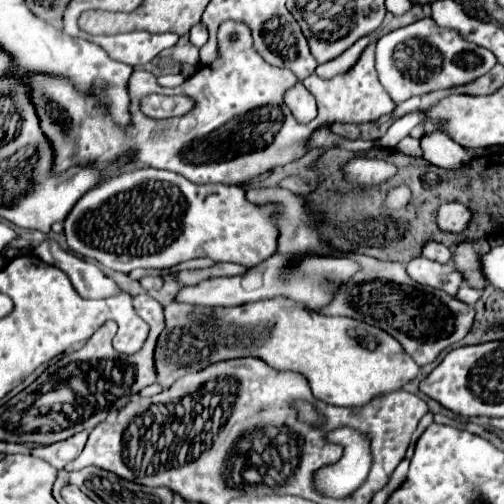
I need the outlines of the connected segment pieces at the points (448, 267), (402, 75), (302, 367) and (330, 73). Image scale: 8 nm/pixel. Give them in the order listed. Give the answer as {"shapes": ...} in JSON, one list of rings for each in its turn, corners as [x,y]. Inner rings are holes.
{"shapes":[[[[416,257],[406,265],[406,271],[416,283],[428,285],[428,287],[434,287],[434,289],[442,289],[452,297],[456,297],[460,285],[464,283],[464,277],[456,269],[454,261],[442,265],[442,263],[430,261],[426,257]]],[[[432,17],[390,31],[376,41],[378,79],[396,105],[410,97],[420,97],[438,89],[452,89],[456,85],[476,81],[496,63],[498,61],[492,51],[466,41],[456,29],[438,27]]],[[[286,297],[262,299],[238,307],[198,307],[188,303],[170,303],[164,315],[166,329],[162,331],[156,347],[156,373],[158,383],[164,387],[170,387],[186,373],[200,371],[210,363],[236,357],[260,357],[274,369],[302,373],[308,379],[314,397],[320,401],[340,407],[364,407],[366,403],[384,393],[402,389],[408,381],[418,375],[420,369],[416,361],[404,351],[404,347],[386,331],[350,317],[328,317],[312,313],[304,305]]],[[[362,37],[360,41],[356,41],[356,45],[352,45],[352,49],[348,49],[346,53],[342,53],[340,57],[324,63],[324,65],[318,65],[316,67],[316,75],[322,77],[322,79],[332,79],[336,75],[342,75],[342,73],[348,73],[348,69],[352,69],[352,65],[356,65],[358,57],[362,55],[362,51],[372,43],[372,37]]]]}

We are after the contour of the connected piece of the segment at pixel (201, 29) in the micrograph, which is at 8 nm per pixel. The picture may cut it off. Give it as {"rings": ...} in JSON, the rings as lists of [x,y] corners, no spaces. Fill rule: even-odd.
{"rings":[[[196,23],[196,25],[190,29],[190,41],[192,41],[196,47],[202,47],[206,39],[208,39],[206,25],[204,25],[204,23]]]}

